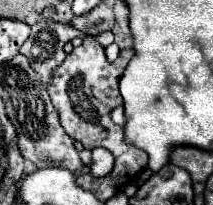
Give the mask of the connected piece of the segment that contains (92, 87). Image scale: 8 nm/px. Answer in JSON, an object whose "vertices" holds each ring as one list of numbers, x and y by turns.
{"vertices":[[91,36,83,40,79,48,73,48,73,52,63,60,61,66,57,66,51,74,51,80,47,84,47,90,51,94,53,106,59,110,61,126,67,130,67,134,75,140,79,140,85,148,97,148,103,146,115,156,115,170,109,178,125,184,135,178,139,170,147,166,147,154,133,150,133,146,127,146,123,142,123,130,121,126,111,122,111,110,121,104,121,94,117,92,117,82,133,58,133,50,121,50,119,58,115,62,107,62,103,46,95,42]]}

